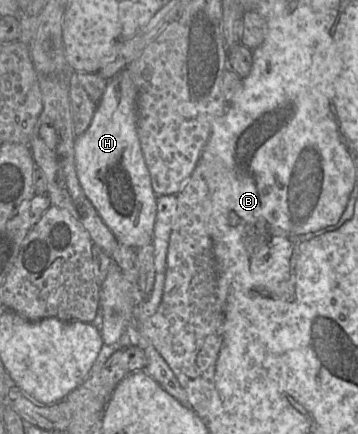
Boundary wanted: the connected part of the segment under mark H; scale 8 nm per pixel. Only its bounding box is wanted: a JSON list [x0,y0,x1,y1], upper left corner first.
[74,69,157,249]

